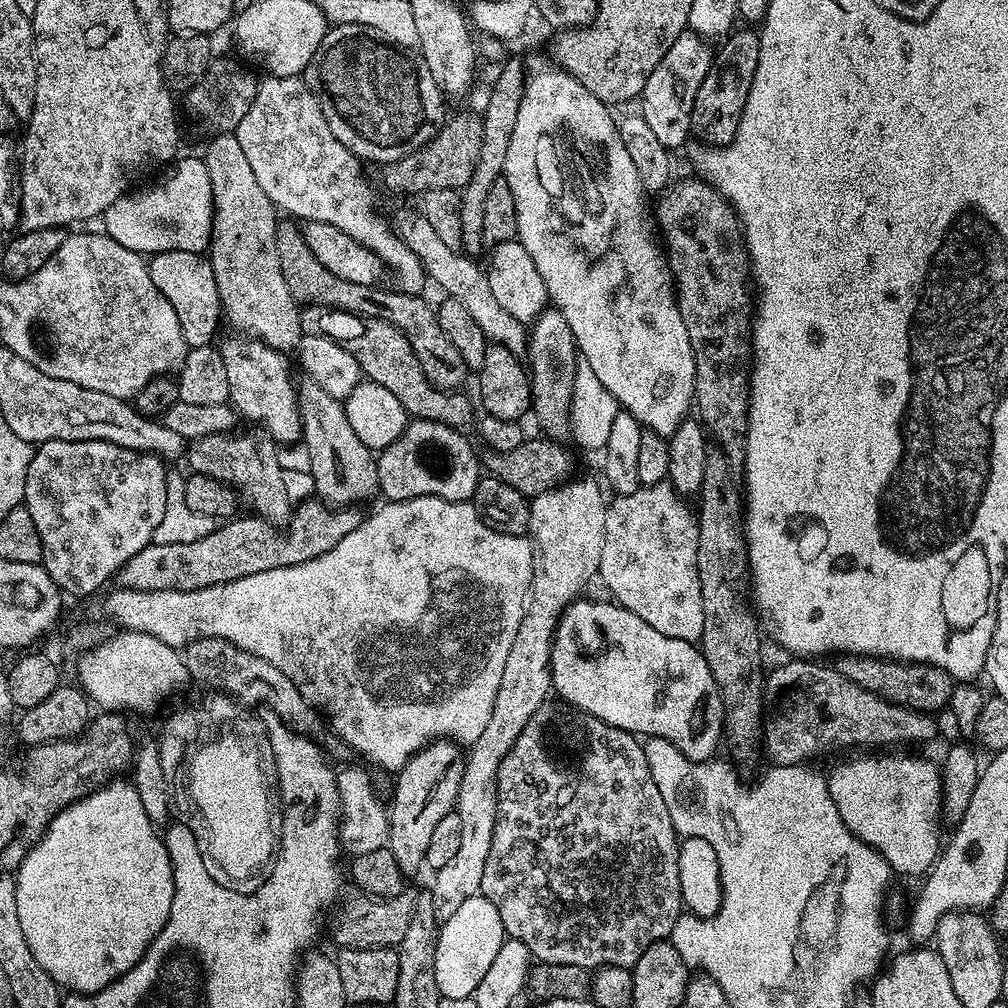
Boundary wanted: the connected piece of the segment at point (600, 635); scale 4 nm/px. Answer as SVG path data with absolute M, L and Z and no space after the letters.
M577 598L562 614L562 618L558 622L556 633L552 639L552 686L555 695L560 695L565 700L561 701L565 705L571 706L575 711L585 712L587 716L598 718L610 726L618 726L618 730L626 730L640 738L650 736L666 738L666 742L670 742L682 754L686 754L686 758L695 761L713 759L717 755L716 747L722 744L722 737L726 732L724 726L726 707L718 682L712 677L710 666L706 666L706 658L699 647L691 640L670 638L666 634L658 634L658 630L654 630L654 626L649 626L646 622L642 622L642 618L638 618L638 614L626 610L618 603L607 602L608 604L595 604L592 600L584 599Z

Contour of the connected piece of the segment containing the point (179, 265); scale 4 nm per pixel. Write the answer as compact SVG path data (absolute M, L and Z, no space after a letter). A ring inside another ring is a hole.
M158 252L148 260L148 269L162 298L166 298L170 306L174 306L182 338L188 343L189 349L211 345L216 327L220 322L222 324L222 309L210 260L198 252Z

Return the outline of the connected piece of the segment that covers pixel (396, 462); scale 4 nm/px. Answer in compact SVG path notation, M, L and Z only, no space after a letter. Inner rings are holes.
M409 419L399 440L376 456L379 495L385 501L437 496L447 500L471 501L482 475L482 464L465 433L433 420Z

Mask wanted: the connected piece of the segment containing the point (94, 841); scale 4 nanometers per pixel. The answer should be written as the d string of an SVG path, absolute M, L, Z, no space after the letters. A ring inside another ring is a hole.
M112 778L103 786L91 792L88 796L83 796L81 800L76 800L63 808L55 818L48 823L48 828L44 831L38 843L26 854L18 871L15 873L16 901L18 902L18 922L22 922L22 934L26 934L26 946L30 946L30 954L34 954L38 966L50 974L50 978L55 984L59 984L61 989L72 994L87 994L97 992L106 986L113 984L126 970L130 970L137 962L144 957L144 952L154 942L154 938L166 926L170 918L170 902L174 900L174 874L172 873L172 860L168 857L168 851L164 845L161 833L157 825L142 810L142 798L138 798L138 790L135 784L124 778Z

